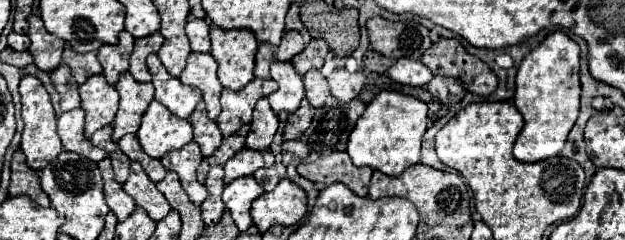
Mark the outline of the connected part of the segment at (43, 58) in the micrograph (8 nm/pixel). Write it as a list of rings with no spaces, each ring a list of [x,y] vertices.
[[[30,16],[28,26],[30,26],[30,30],[28,30],[28,36],[30,36],[28,52],[34,56],[34,64],[44,72],[56,70],[62,62],[64,42],[58,40],[56,36],[52,36],[50,32],[46,32],[40,16]]]

